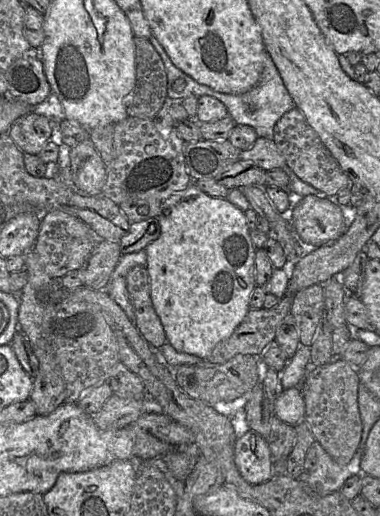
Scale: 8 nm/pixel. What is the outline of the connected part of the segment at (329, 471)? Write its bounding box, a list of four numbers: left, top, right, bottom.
[294,440,362,496]

